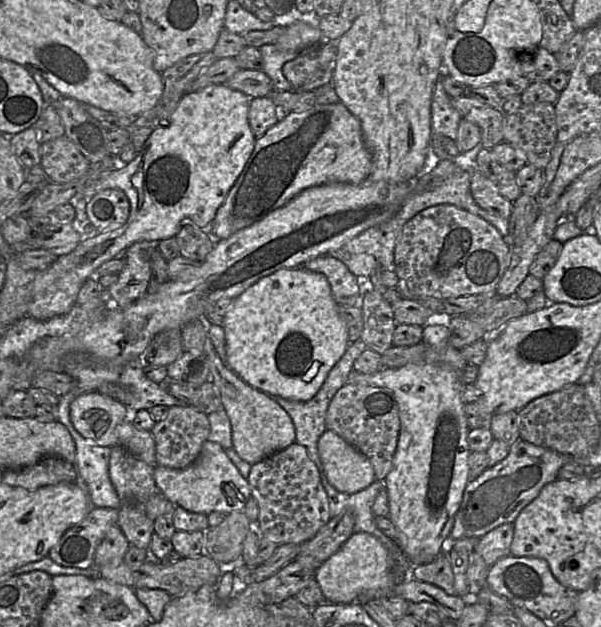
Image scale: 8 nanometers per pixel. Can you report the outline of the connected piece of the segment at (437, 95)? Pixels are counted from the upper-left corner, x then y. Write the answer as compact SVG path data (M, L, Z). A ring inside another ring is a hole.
M439 79L435 84L431 103L431 146L439 159L448 158L448 154L441 146L440 137L448 137L455 141L462 119L460 113L452 105L451 99Z

